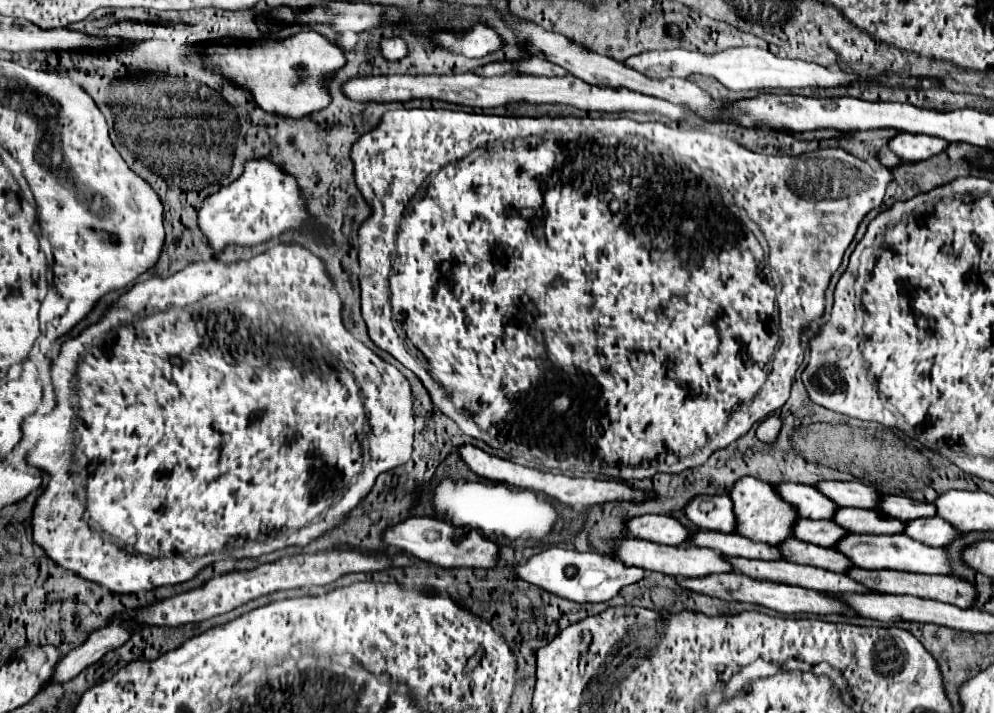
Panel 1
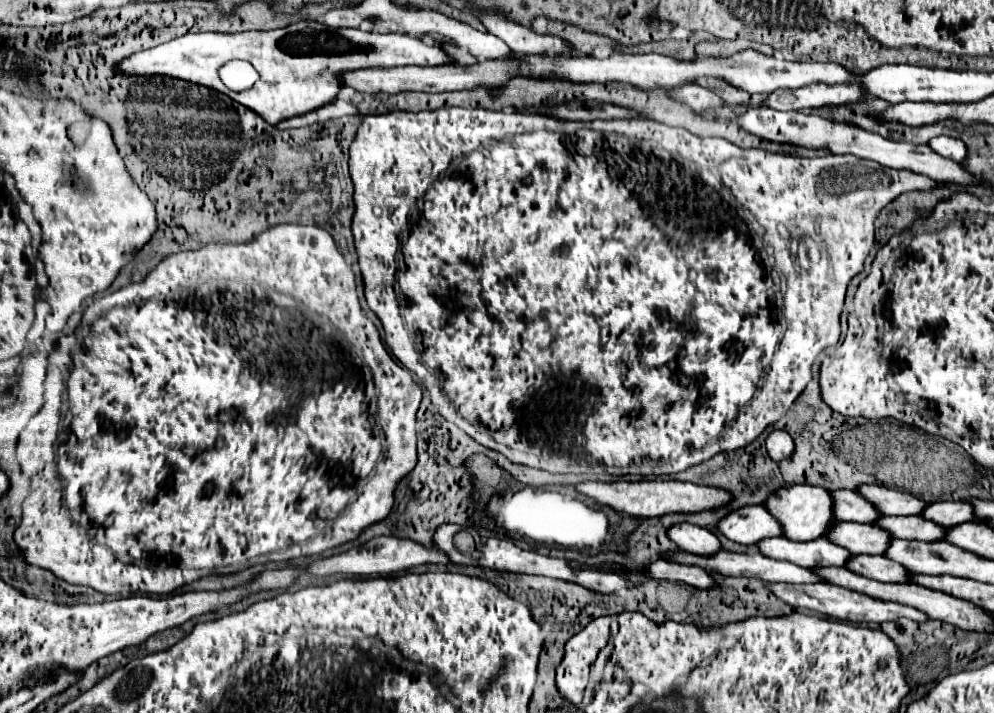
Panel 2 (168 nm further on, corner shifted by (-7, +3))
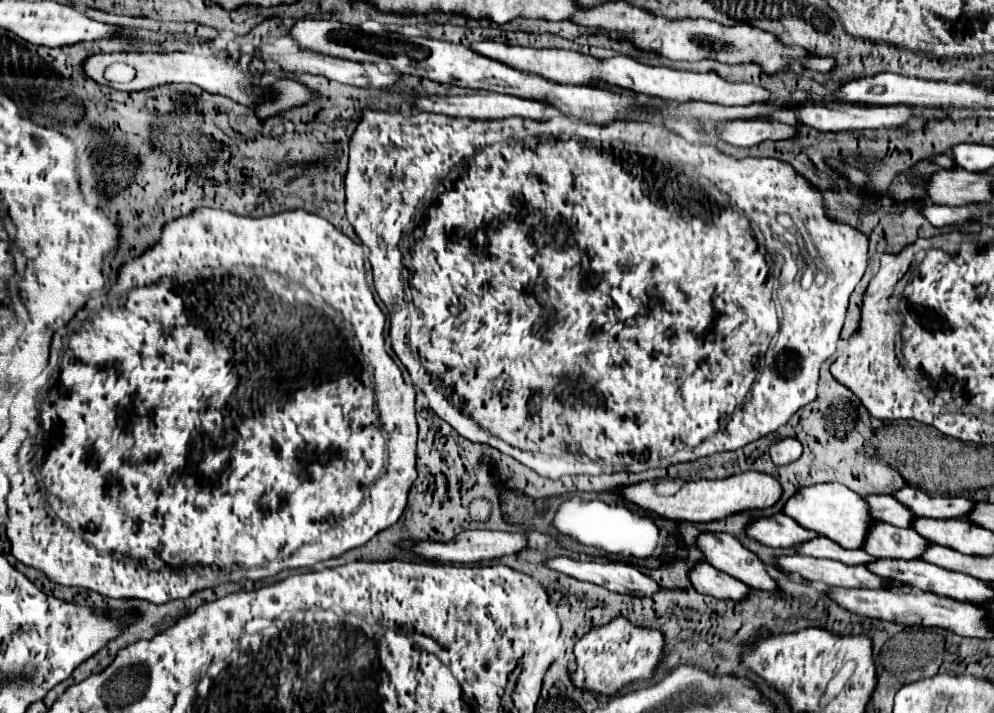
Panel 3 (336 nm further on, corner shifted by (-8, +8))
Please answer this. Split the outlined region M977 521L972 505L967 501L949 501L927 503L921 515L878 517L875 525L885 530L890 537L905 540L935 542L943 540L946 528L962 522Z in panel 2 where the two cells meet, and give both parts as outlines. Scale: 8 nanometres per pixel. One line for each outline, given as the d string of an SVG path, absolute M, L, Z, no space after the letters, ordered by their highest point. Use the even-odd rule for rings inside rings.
M946 499L927 503L921 512L921 517L944 528L951 528L951 526L962 524L962 522L977 521L970 502L954 502Z
M921 515L912 516L884 516L878 517L875 525L885 530L890 537L905 540L921 540L921 542L935 542L943 540L946 528L925 520Z

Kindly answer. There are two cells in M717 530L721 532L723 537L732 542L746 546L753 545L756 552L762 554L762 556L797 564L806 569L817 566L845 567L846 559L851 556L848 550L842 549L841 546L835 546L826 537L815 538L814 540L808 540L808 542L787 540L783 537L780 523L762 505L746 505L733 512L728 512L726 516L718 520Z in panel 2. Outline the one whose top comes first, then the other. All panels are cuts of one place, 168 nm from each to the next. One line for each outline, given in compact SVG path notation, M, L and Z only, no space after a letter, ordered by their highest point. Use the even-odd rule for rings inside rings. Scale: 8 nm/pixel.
M746 505L720 518L717 530L741 545L756 545L763 538L783 536L782 527L762 505Z
M783 536L763 538L754 547L762 556L797 564L806 569L817 566L845 567L846 559L851 556L848 550L835 546L826 537L808 542L791 542Z

